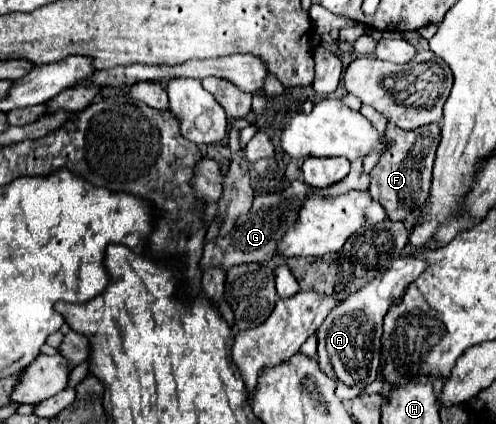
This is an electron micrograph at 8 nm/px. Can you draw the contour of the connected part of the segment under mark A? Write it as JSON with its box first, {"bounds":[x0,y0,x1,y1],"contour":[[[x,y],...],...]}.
{"bounds":[318,258,426,400],"contour":[[[398,258],[382,274],[378,274],[370,284],[340,300],[338,306],[322,322],[318,336],[318,364],[322,372],[336,382],[336,394],[342,400],[356,398],[370,382],[376,380],[376,370],[380,364],[380,336],[382,318],[396,298],[402,296],[408,286],[408,274],[412,280],[426,268],[424,262],[412,258]]]}

